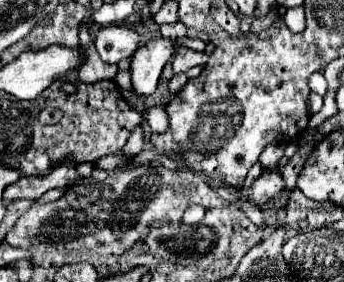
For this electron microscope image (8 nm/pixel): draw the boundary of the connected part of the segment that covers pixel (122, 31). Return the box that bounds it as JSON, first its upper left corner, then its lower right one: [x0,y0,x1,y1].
[94,24,140,64]

